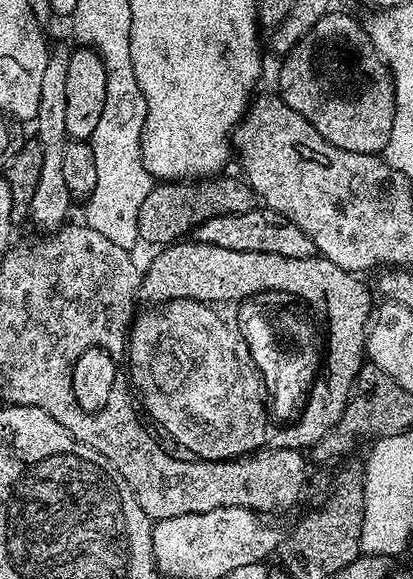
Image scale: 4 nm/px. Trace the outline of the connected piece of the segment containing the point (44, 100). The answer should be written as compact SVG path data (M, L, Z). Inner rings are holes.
M52 48L47 70L43 73L43 81L39 92L39 109L35 126L37 135L35 141L41 147L43 153L43 170L39 173L39 185L35 189L35 197L31 197L31 205L27 208L28 214L33 214L33 219L45 229L56 229L70 218L69 190L67 181L63 177L63 149L66 143L70 142L67 133L67 65L69 64L70 48ZM66 218L66 219L65 219Z

